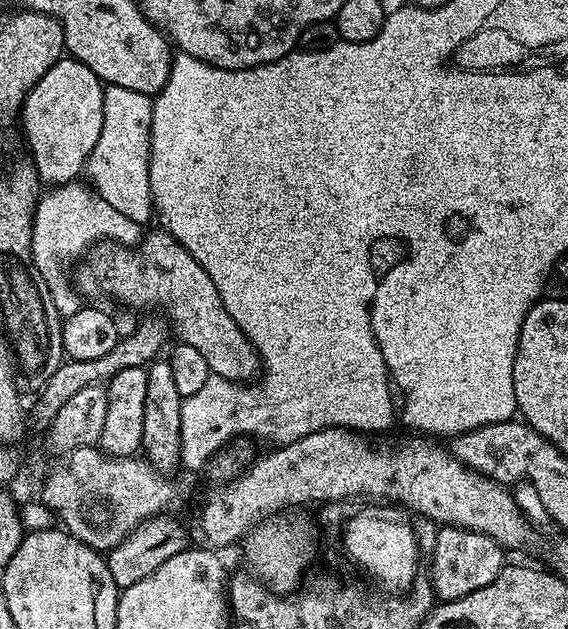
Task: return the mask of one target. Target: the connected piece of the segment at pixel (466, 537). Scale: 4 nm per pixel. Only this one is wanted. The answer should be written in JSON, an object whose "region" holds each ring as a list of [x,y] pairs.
{"region":[[[467,528],[437,529],[438,537],[434,540],[434,553],[430,556],[428,571],[430,585],[434,587],[434,595],[439,601],[459,600],[472,590],[480,590],[480,586],[488,586],[502,573],[504,567],[504,549],[488,534],[480,534]]]}

